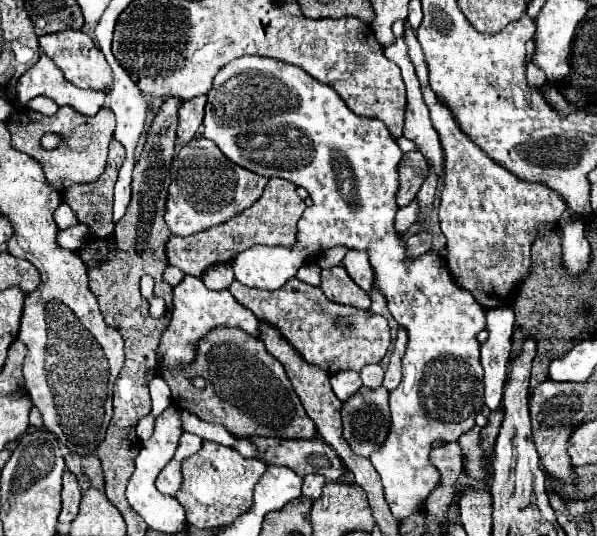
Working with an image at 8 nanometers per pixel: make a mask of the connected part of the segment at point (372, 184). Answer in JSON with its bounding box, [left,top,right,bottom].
[204,56,484,518]

